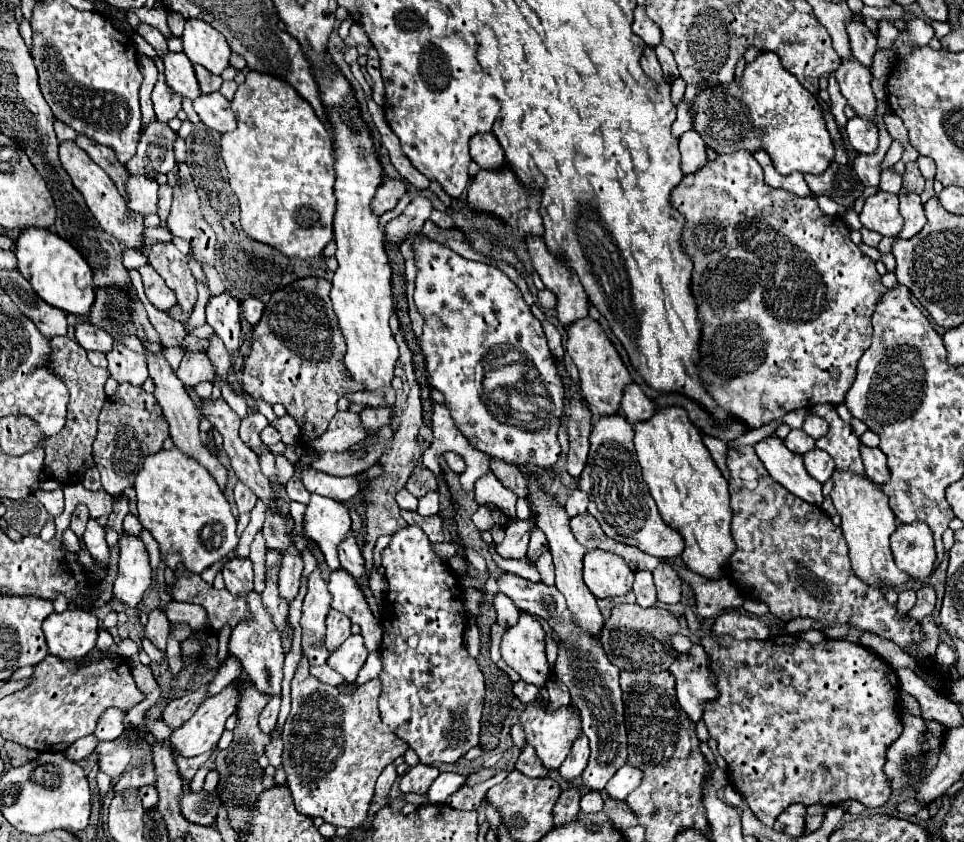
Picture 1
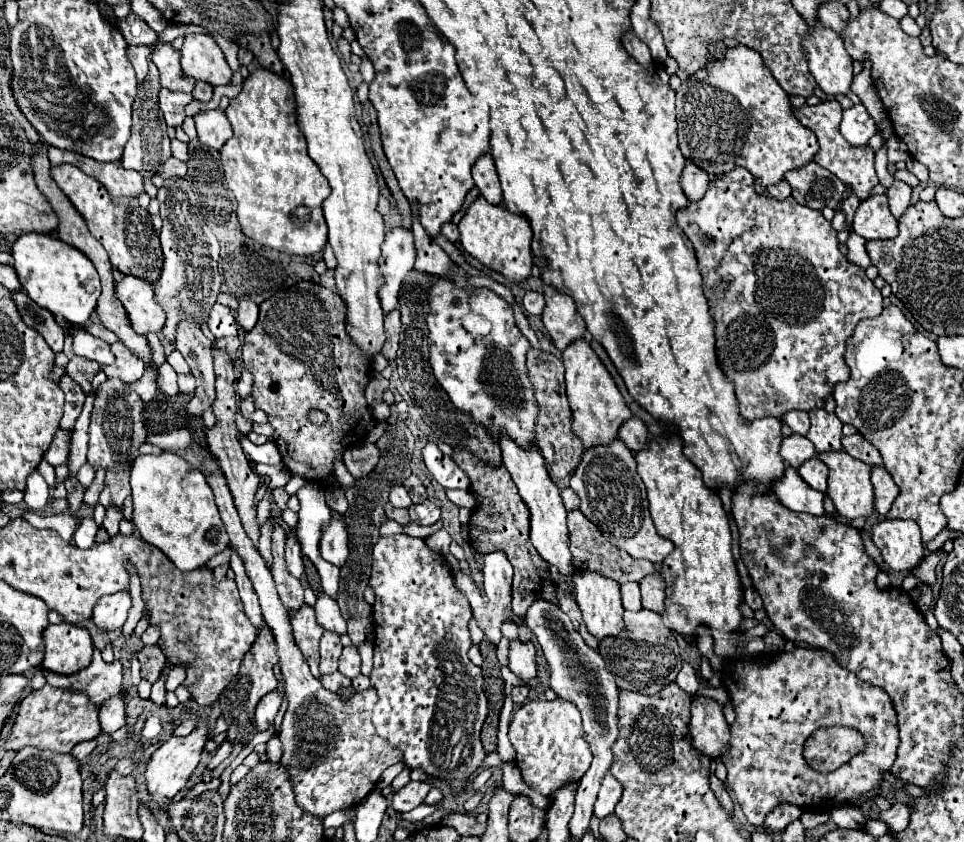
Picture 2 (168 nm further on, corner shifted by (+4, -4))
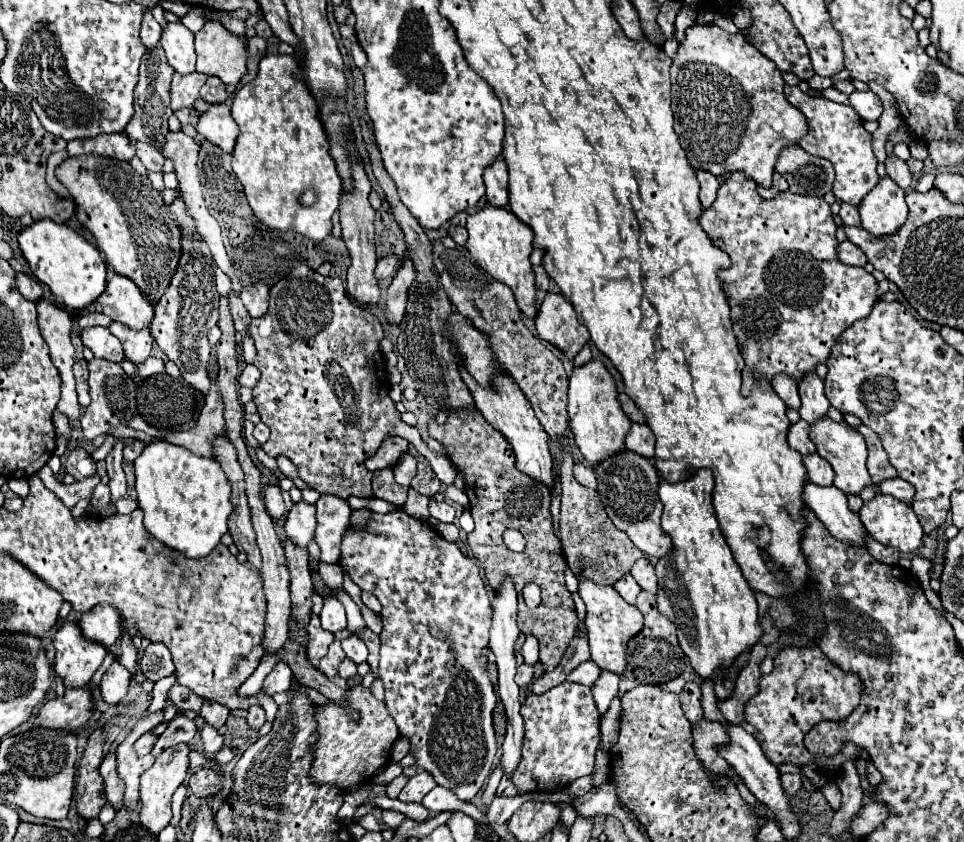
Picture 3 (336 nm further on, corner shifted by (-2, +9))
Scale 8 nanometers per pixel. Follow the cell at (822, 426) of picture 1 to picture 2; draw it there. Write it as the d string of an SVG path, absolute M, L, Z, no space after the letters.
M790 410L788 414L784 414L782 422L786 422L796 434L806 436L806 430L810 430L810 416L804 410Z

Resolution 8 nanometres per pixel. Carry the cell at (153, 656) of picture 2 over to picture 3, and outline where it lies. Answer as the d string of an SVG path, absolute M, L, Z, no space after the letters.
M150 643L140 659L140 671L150 681L160 681L174 673L174 663L170 659L168 649L162 643Z

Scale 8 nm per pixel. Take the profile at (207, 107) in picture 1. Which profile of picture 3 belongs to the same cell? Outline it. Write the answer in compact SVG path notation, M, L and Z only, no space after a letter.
M210 105L208 111L204 111L200 115L196 131L206 141L220 147L222 151L226 151L226 153L234 151L236 137L238 137L238 125L230 115L228 105Z

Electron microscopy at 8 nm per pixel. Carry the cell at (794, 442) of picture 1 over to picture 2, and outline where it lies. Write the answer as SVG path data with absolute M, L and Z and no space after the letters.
M792 434L792 436L784 438L780 454L786 460L786 464L790 464L794 468L800 468L806 460L816 456L816 450L814 450L814 446L808 438L804 438L800 434Z

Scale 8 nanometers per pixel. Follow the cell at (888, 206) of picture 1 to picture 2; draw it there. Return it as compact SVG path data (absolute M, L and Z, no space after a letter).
M870 196L856 210L852 230L866 240L886 240L898 234L898 220L890 214L888 198Z

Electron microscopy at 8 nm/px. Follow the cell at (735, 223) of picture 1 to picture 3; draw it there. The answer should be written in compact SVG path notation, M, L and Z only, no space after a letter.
M732 173L720 185L712 207L702 211L700 225L710 241L726 251L732 261L730 269L722 271L720 277L732 307L734 335L746 359L742 383L746 395L750 395L750 389L756 385L754 371L760 371L768 381L772 381L776 373L788 373L800 381L806 373L814 371L818 363L826 363L836 337L840 337L854 321L868 317L876 303L876 279L862 267L848 267L838 261L838 241L834 237L836 223L832 221L830 205L824 199L782 191L766 201L758 195L754 181L746 179L742 173Z

